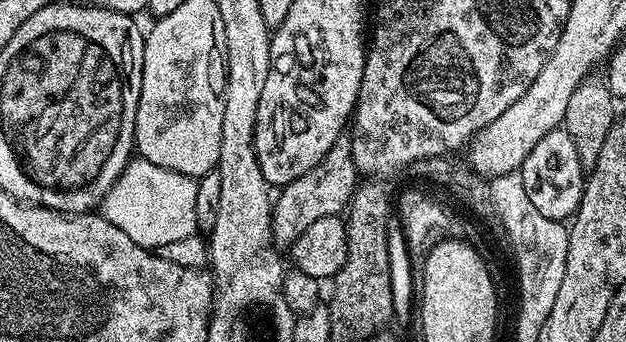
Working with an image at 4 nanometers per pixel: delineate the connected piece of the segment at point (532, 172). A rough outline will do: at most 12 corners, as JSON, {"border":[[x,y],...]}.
{"border":[[565,128],[544,134],[520,171],[529,201],[566,222],[584,169]]}

